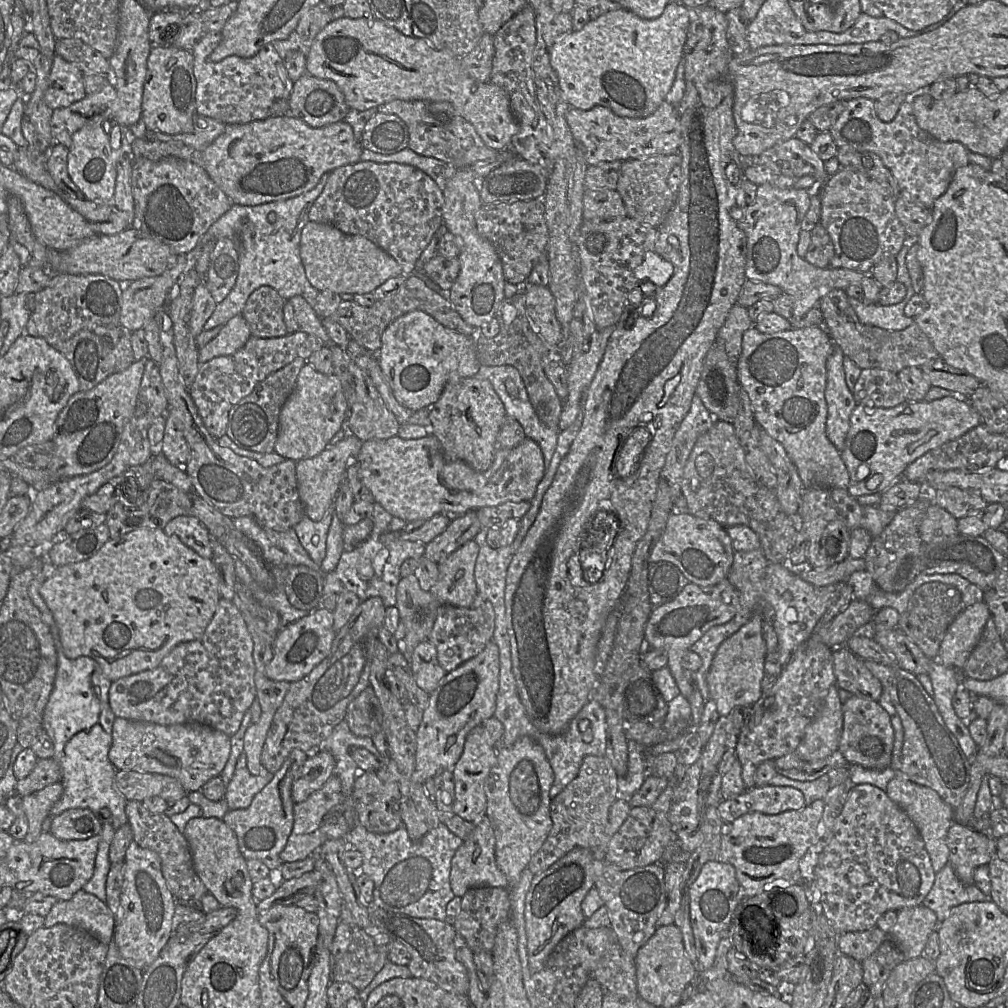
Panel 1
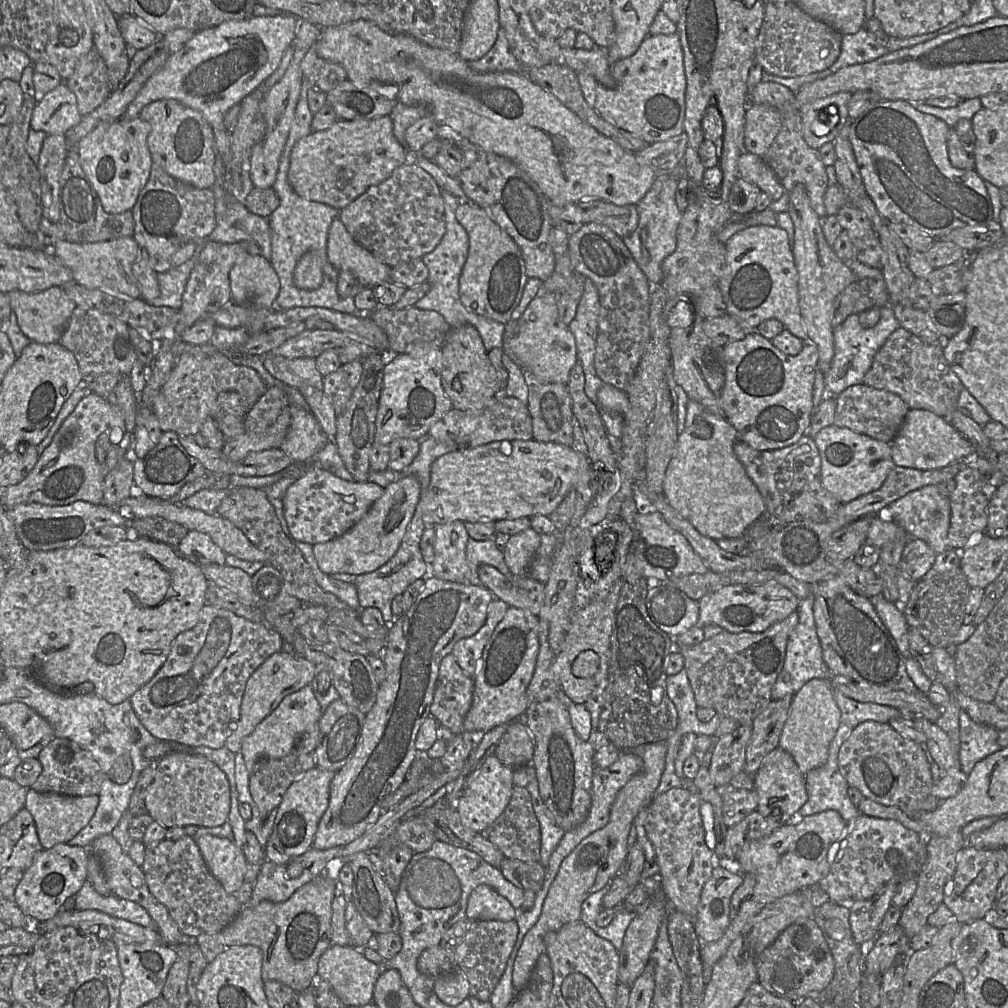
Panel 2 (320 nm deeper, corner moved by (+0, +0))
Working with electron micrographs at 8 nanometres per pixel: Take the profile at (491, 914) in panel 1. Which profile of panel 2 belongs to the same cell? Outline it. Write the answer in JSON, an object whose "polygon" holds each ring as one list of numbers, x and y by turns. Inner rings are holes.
{"polygon":[[472,920,468,923,463,941,455,949,457,969,470,983,470,996,480,1001,489,1001,494,988,506,968,507,961,518,936,516,920]]}

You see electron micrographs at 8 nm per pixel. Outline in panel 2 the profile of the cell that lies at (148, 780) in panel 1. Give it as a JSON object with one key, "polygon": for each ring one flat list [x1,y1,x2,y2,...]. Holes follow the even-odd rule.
{"polygon":[[174,749,171,753,156,762,155,776,153,781,147,788,144,807,148,811,151,817,154,818,159,824,165,828,170,827,185,827,187,825,195,825,199,827,216,827,224,824,228,820,230,807,231,807,231,796,230,796,230,785,226,774,212,761,204,757,203,755,193,754,184,749]]}

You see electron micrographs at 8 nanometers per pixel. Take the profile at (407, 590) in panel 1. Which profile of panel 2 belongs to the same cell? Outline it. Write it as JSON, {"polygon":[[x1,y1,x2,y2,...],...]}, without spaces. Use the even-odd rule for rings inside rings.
{"polygon":[[426,563,427,572,423,576,425,580,425,586,422,592,418,595,413,605,406,612,403,612,401,615,396,616,395,624,390,625,390,631,388,634,388,642,386,644,385,650,381,655,381,658,384,661,385,669,386,669,386,677,385,680,379,685,379,690,377,693,376,702,373,705,372,709,368,714,366,714,364,726,362,728,361,736,358,740,358,743,353,751,351,758,348,762,335,772,335,776,333,777,330,784,330,795,329,795,329,805,321,817,318,829,315,834,312,847,318,850,325,850,329,848,333,848,336,846,344,846,359,836,361,836,370,826,372,826,382,814,382,803,391,796,404,782,406,774,410,769,413,761,417,758,417,749,416,749,416,739,417,734,420,729,420,726,425,721,427,717,430,716,430,709,434,698,435,685,437,681,437,677,439,674,439,666,441,660,447,655,450,654,453,650,456,642,463,638,468,638,473,636,478,630,483,626,488,611,488,605,494,599,493,594,482,585,473,585,469,583,456,583,446,580,441,580,435,577,432,573,432,566,430,563]]}

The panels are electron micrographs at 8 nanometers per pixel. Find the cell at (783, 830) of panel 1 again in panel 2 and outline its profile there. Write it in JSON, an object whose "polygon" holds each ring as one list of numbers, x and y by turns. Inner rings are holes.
{"polygon":[[830,809,805,816,796,824,786,823,769,836,744,844,735,859,740,866,740,873,753,874,756,884,752,894,742,902,738,915,731,921,724,935,714,942,700,942,705,982,709,980,712,968,726,954,744,926,766,905,803,887,819,883,828,875,828,852,832,844,841,837,846,823,837,810]]}

